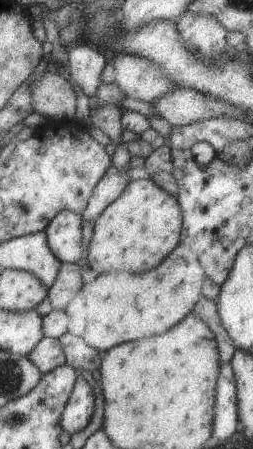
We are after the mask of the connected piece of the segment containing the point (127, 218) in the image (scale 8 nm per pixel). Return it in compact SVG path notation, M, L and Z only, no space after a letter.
M151 178L131 180L94 219L86 264L99 274L125 271L140 274L161 263L179 243L182 214L177 200L163 191Z

